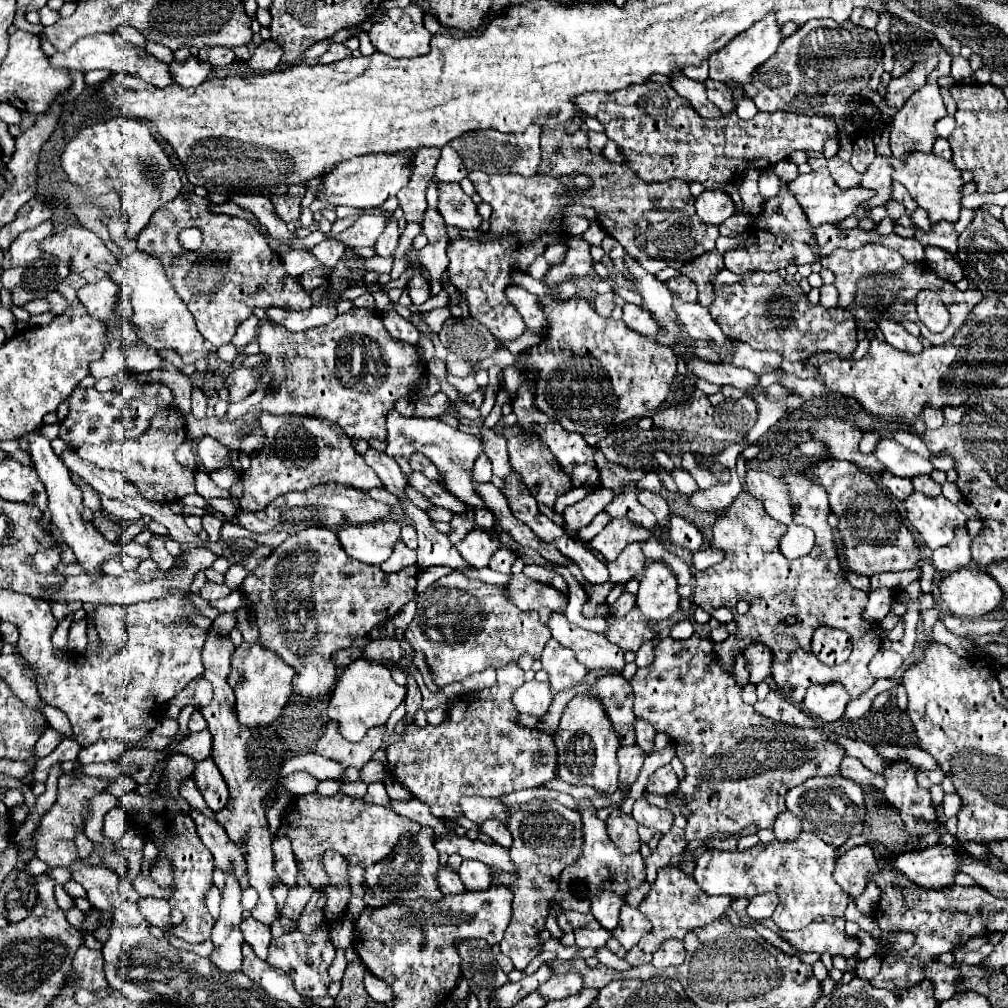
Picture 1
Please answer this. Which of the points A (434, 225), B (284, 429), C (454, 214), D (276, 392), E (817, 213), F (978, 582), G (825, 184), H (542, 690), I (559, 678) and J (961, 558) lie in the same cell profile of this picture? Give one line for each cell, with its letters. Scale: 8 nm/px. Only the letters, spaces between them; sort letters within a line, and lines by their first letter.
A
B
C
D
E G
F
H
I
J

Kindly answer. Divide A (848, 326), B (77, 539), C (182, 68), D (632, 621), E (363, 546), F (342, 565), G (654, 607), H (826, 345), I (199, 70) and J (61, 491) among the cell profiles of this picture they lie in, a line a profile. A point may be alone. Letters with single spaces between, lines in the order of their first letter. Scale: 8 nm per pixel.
A H
B J
C I
D
E
F
G

